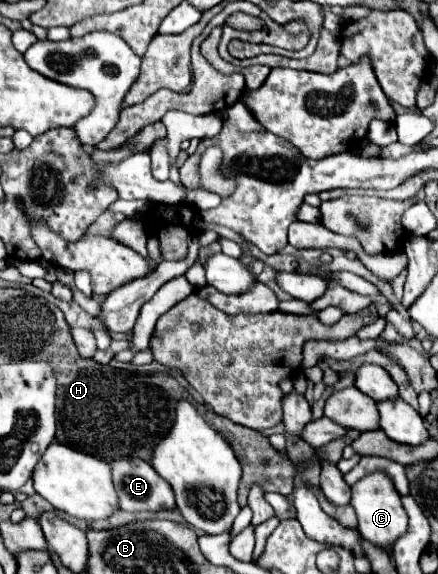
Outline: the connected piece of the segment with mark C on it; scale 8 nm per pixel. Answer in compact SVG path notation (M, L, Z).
M380 470L366 474L364 478L360 478L358 482L352 484L350 504L356 510L358 530L360 530L362 538L370 540L372 544L380 546L382 550L386 550L388 544L394 544L408 528L408 516L400 504L400 494L396 492L394 482L388 476L384 476L384 472L380 472Z

